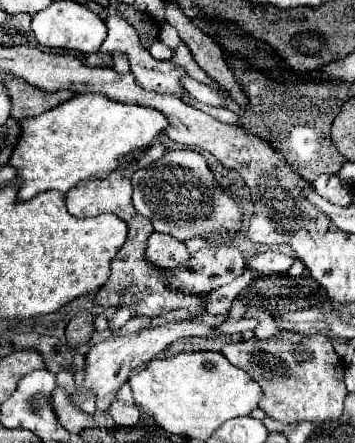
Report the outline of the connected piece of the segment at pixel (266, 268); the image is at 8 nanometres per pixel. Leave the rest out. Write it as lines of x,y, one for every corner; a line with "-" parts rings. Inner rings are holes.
265,251
265,253
259,253
249,259
249,267
257,269
261,275
287,273
293,263
295,263
295,257
279,253
279,251

